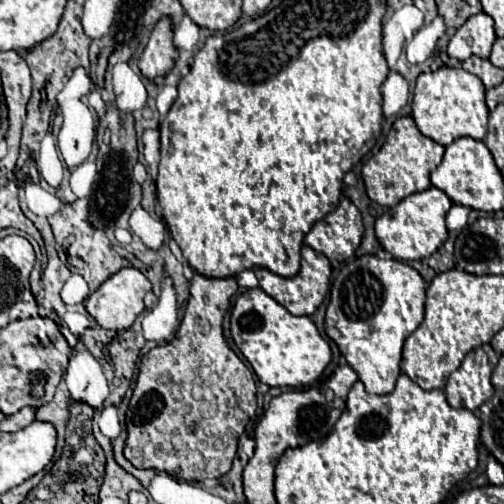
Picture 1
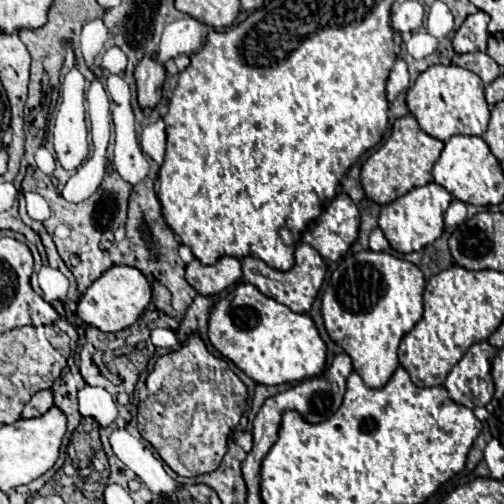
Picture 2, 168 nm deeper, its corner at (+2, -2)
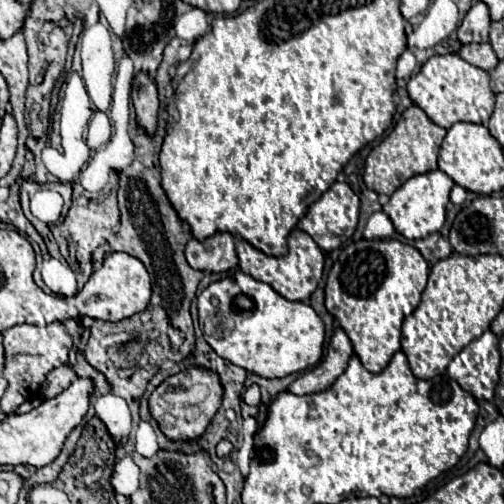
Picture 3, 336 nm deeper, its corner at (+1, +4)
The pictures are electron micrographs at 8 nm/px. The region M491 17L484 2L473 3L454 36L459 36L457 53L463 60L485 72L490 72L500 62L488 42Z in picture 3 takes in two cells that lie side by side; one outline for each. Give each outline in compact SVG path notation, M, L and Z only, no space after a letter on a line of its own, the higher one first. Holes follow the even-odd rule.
M484 2L473 3L463 21L460 21L454 36L459 36L458 44L488 42L491 17L488 6Z
M489 42L459 45L456 51L463 60L488 73L500 62Z

